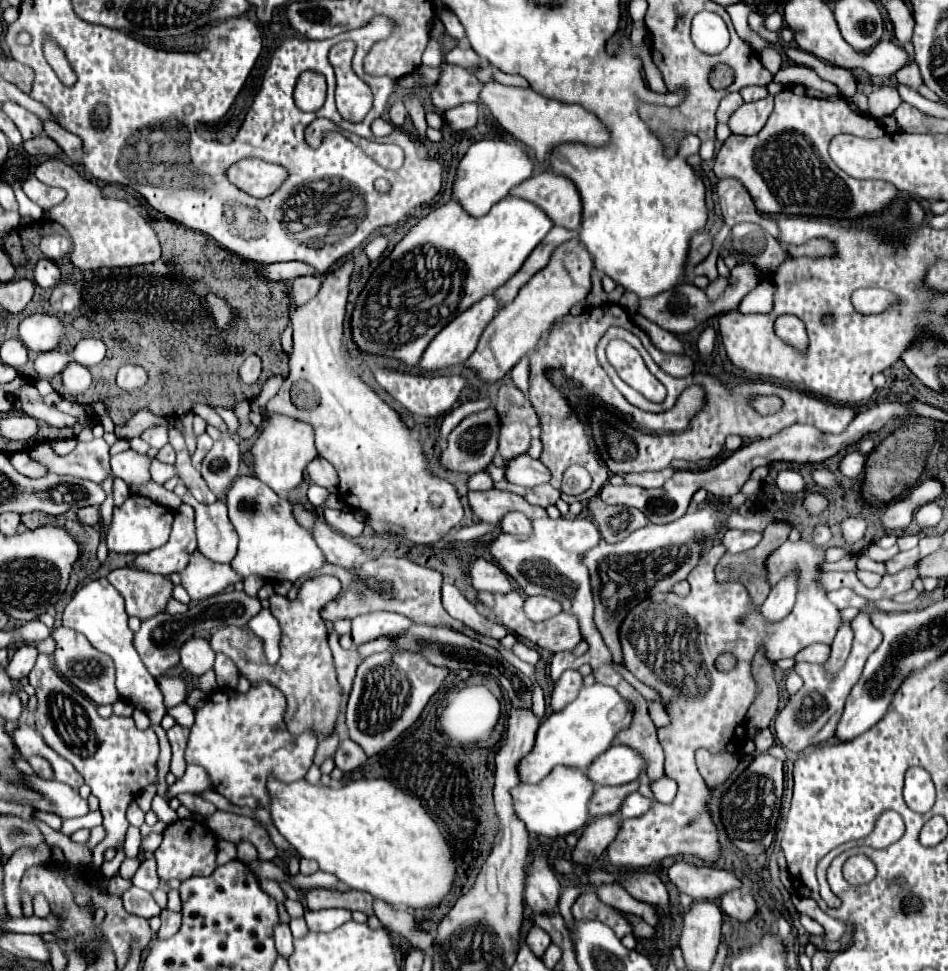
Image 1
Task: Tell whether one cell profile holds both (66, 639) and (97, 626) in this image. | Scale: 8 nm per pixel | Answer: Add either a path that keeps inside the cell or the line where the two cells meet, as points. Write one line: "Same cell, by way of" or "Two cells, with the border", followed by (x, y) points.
Two cells, with the border (63, 625), (66, 628), (71, 628), (83, 634), (96, 650), (112, 658), (115, 666), (115, 685), (121, 699)

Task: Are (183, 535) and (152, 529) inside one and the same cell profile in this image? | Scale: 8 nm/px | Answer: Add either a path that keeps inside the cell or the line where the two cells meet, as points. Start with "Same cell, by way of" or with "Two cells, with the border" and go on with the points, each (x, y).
Two cells, with the border (133, 556), (164, 546), (171, 536), (172, 528)

